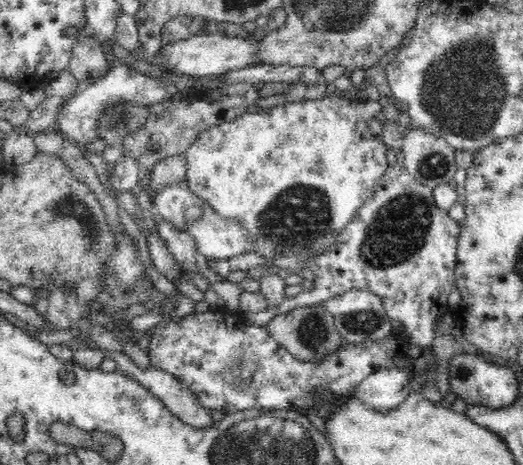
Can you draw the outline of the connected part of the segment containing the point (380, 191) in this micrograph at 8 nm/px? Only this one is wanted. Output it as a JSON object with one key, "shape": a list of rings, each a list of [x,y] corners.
{"shape":[[[391,159],[387,173],[378,181],[373,195],[357,210],[351,223],[339,232],[337,240],[325,251],[306,263],[306,269],[315,274],[313,289],[303,289],[292,298],[285,297],[279,305],[270,310],[250,312],[246,314],[246,322],[249,325],[266,326],[274,316],[291,313],[297,307],[321,304],[349,290],[367,290],[381,298],[387,315],[398,324],[404,335],[411,337],[411,344],[424,348],[431,346],[435,335],[435,319],[451,310],[447,297],[456,290],[455,265],[459,233],[461,228],[458,221],[449,216],[448,210],[441,209],[435,204],[433,188],[411,177],[404,167],[396,166]]]}

